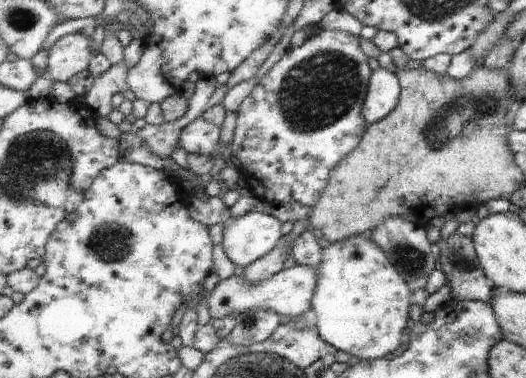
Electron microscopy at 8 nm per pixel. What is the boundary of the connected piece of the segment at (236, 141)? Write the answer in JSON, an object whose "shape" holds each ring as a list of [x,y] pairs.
{"shape":[[[321,29],[318,35],[308,36],[302,46],[289,49],[282,58],[260,78],[259,83],[255,85],[252,92],[240,103],[240,107],[237,111],[238,115],[236,117],[237,127],[234,129],[233,139],[230,144],[230,148],[232,149],[231,155],[237,157],[240,161],[241,175],[244,177],[247,186],[257,199],[269,201],[272,205],[299,202],[300,204],[313,208],[314,205],[319,203],[323,192],[326,190],[330,180],[331,170],[362,142],[366,127],[369,124],[362,116],[362,109],[366,103],[370,77],[374,70],[371,69],[369,63],[367,63],[368,55],[360,41],[360,37],[346,32],[345,30]]]}

